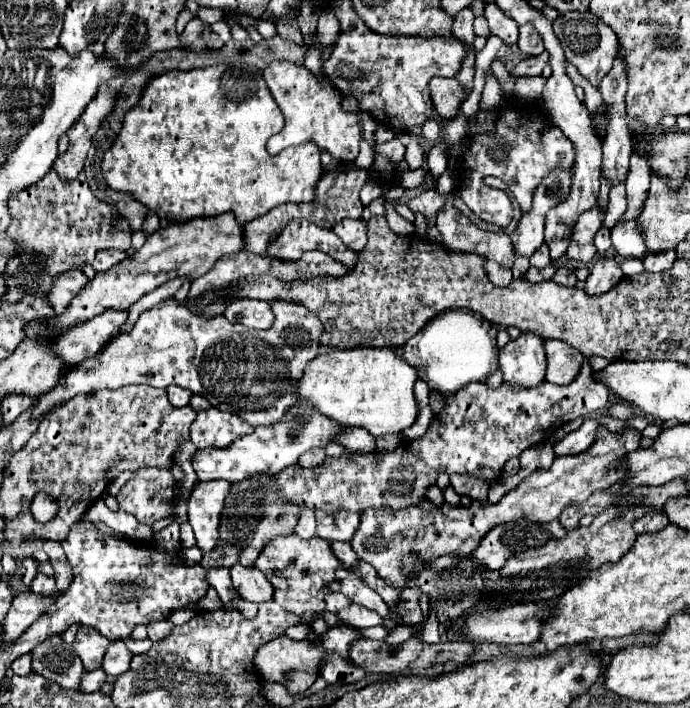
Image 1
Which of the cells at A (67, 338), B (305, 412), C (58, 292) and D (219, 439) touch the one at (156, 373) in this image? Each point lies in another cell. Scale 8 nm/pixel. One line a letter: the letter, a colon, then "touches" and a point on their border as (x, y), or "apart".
A: touches (97, 353)
B: touches (279, 419)
C: apart
D: touches (234, 414)

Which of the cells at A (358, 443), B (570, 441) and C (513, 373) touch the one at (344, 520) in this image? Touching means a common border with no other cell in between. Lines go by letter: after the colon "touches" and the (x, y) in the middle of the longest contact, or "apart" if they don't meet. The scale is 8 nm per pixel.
A: apart
B: apart
C: apart

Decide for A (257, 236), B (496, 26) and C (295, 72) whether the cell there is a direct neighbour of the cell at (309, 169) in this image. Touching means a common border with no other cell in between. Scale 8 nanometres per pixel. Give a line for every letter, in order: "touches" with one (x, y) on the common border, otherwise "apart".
A: touches (267, 212)
B: apart
C: touches (274, 103)

